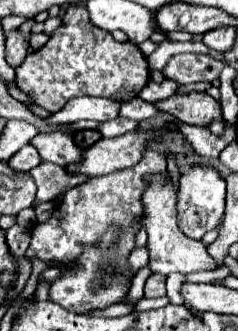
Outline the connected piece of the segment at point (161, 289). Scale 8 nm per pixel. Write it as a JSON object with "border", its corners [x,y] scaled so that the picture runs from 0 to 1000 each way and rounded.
{"border":[[[634,828],[609,858],[609,900],[676,900],[693,894],[693,834]]]}

